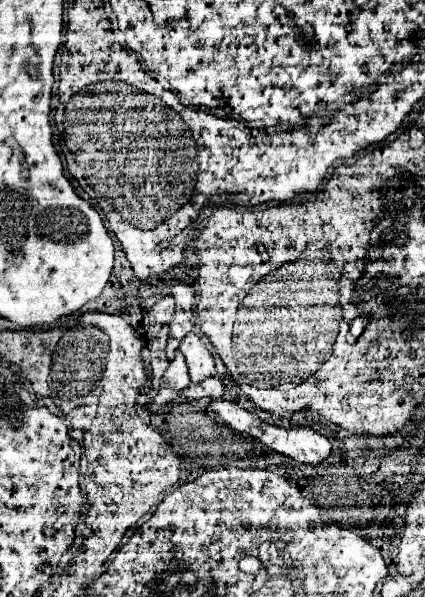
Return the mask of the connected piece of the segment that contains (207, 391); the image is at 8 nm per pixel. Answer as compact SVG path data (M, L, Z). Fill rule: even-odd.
M213 376L209 380L203 380L201 384L195 384L197 388L193 388L191 392L191 400L199 400L199 398L221 398L223 394L223 380Z

